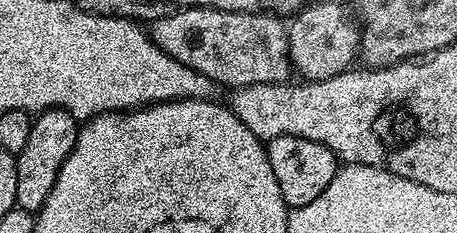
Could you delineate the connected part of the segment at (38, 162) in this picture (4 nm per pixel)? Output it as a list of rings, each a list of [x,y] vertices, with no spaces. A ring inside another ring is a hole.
[[[64,108],[42,109],[32,119],[29,130],[29,140],[25,142],[25,150],[17,154],[17,205],[32,214],[38,213],[57,174],[65,162],[65,158],[73,150],[79,137],[80,125],[74,116],[68,114]]]

